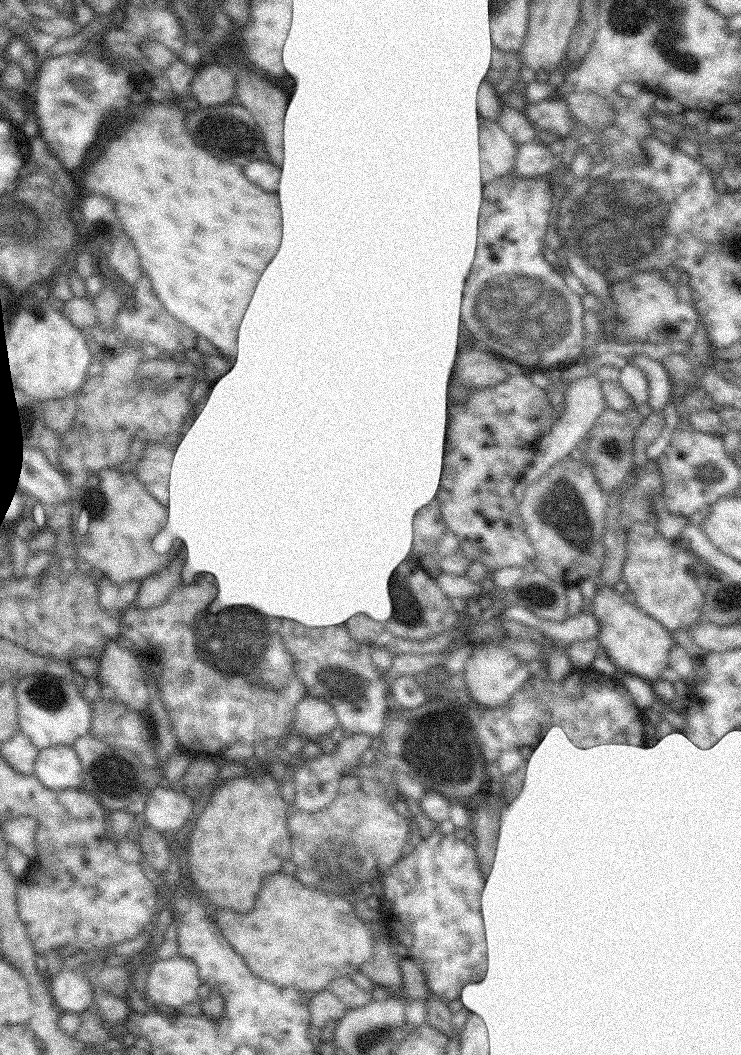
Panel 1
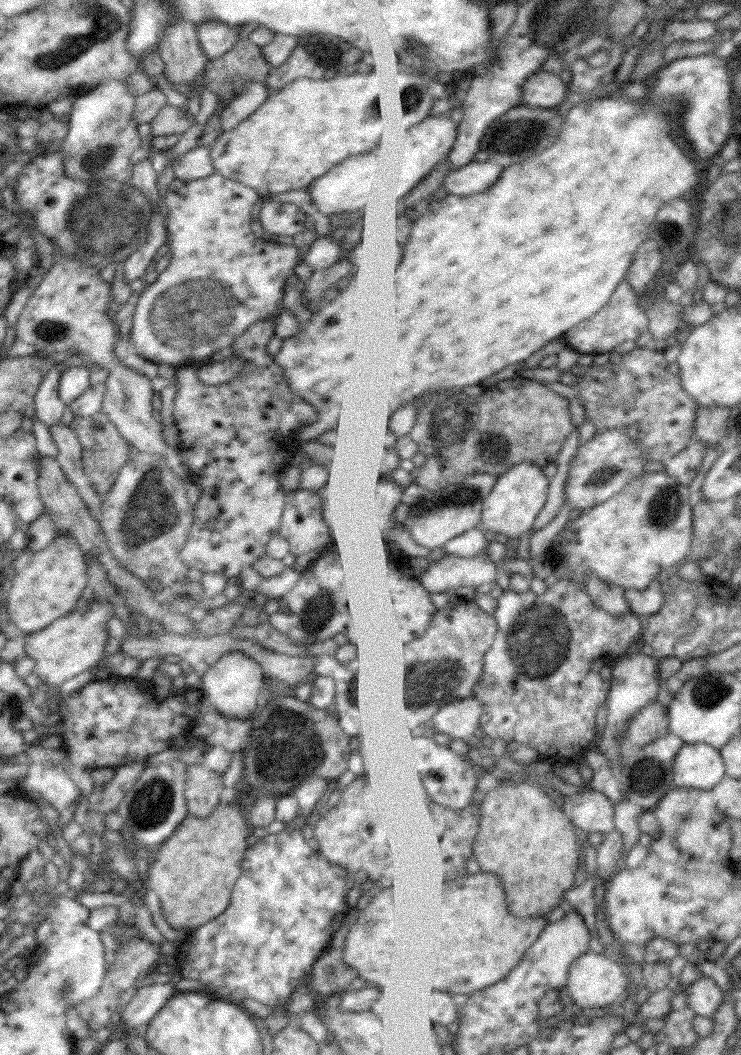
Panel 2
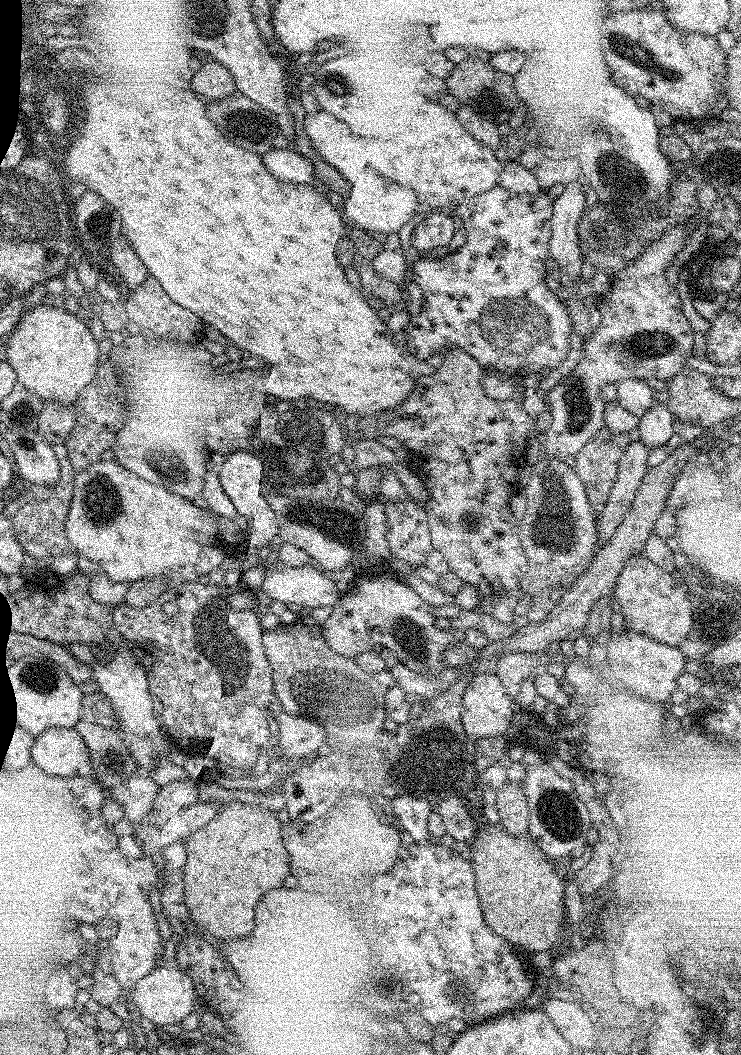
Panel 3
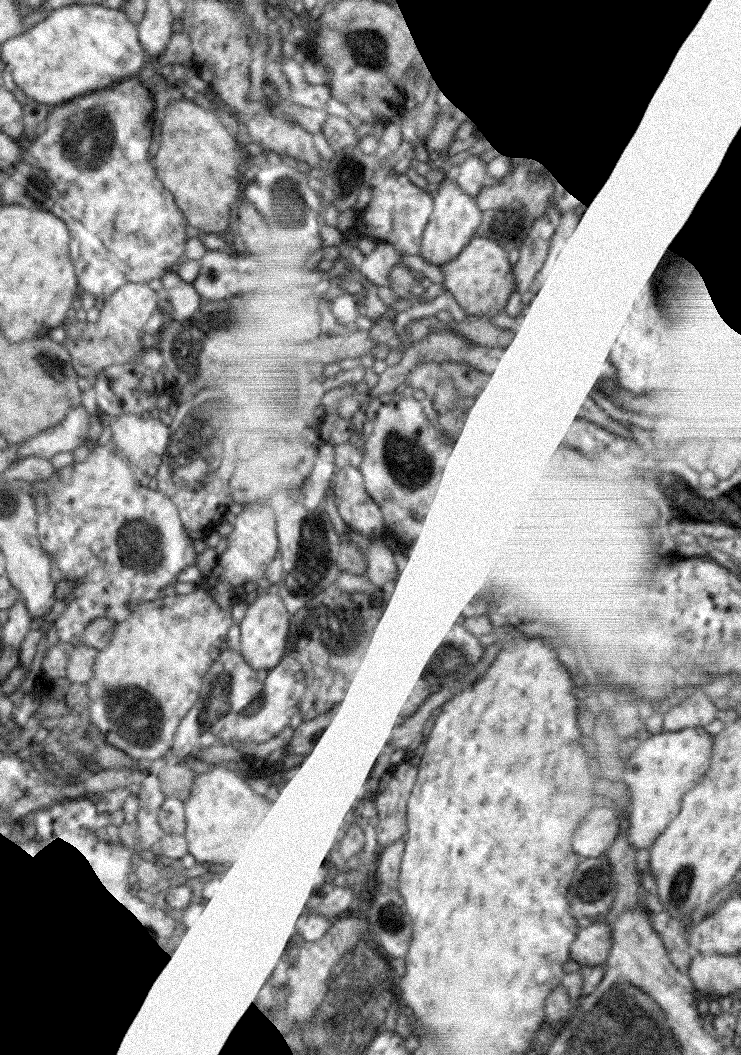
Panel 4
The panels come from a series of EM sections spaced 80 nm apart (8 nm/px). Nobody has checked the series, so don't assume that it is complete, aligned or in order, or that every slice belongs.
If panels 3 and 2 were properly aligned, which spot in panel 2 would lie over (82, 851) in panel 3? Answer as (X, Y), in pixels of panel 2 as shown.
(685, 864)

